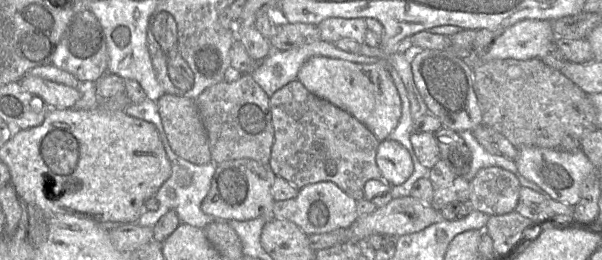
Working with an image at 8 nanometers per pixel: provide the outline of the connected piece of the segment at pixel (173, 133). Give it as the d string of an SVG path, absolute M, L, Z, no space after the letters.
M165 93L157 107L173 151L196 165L210 163L209 140L196 101Z

